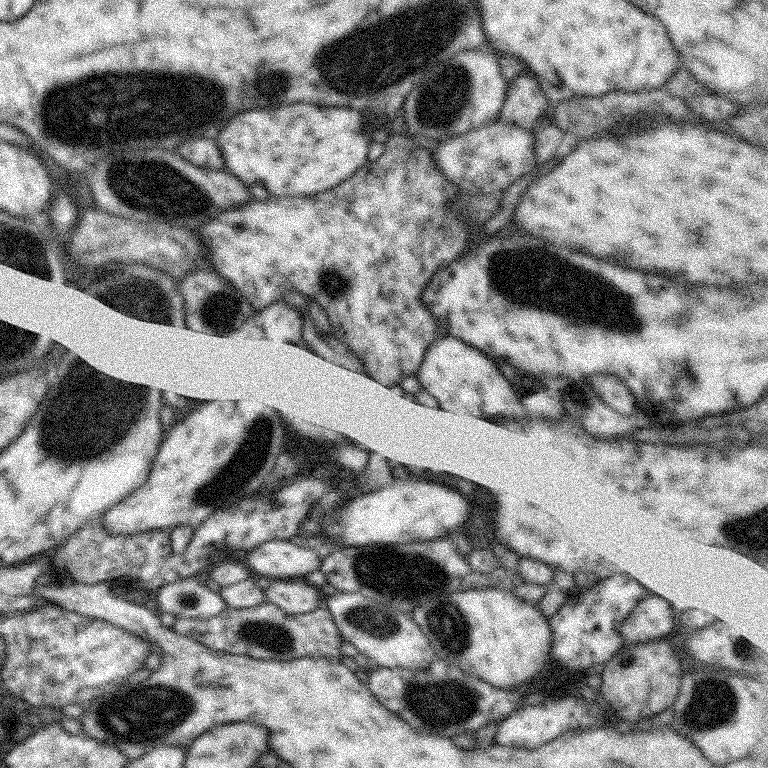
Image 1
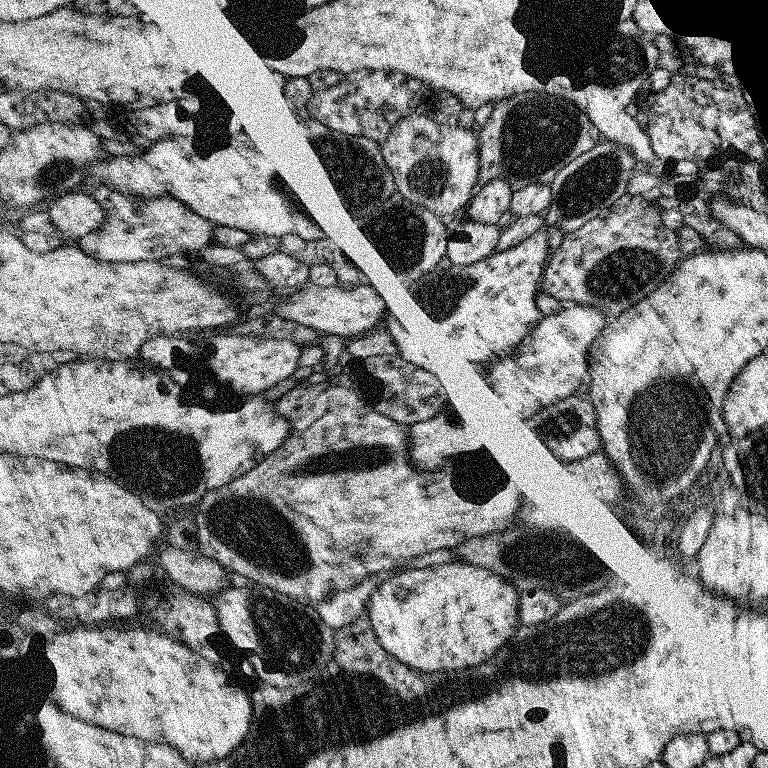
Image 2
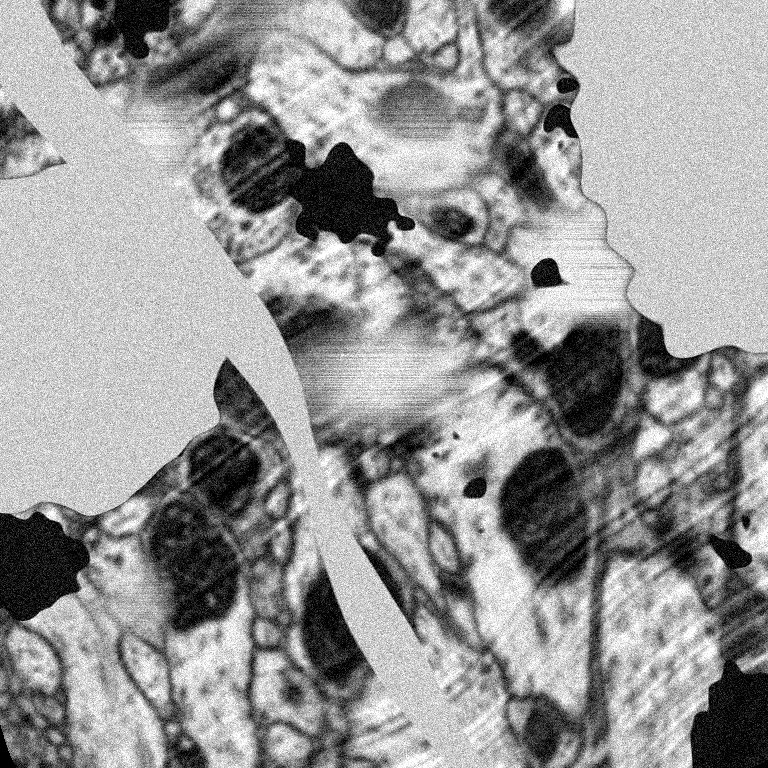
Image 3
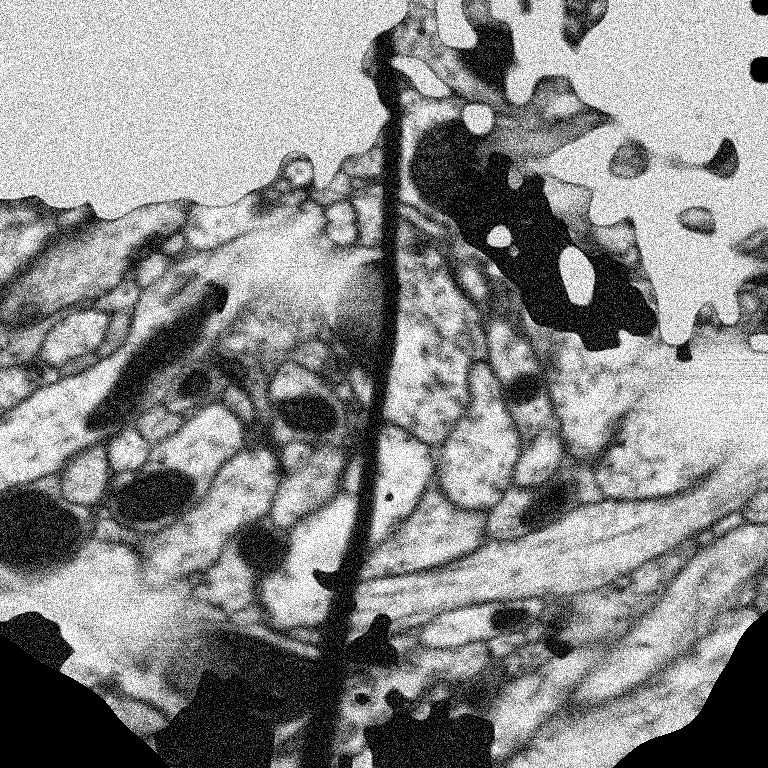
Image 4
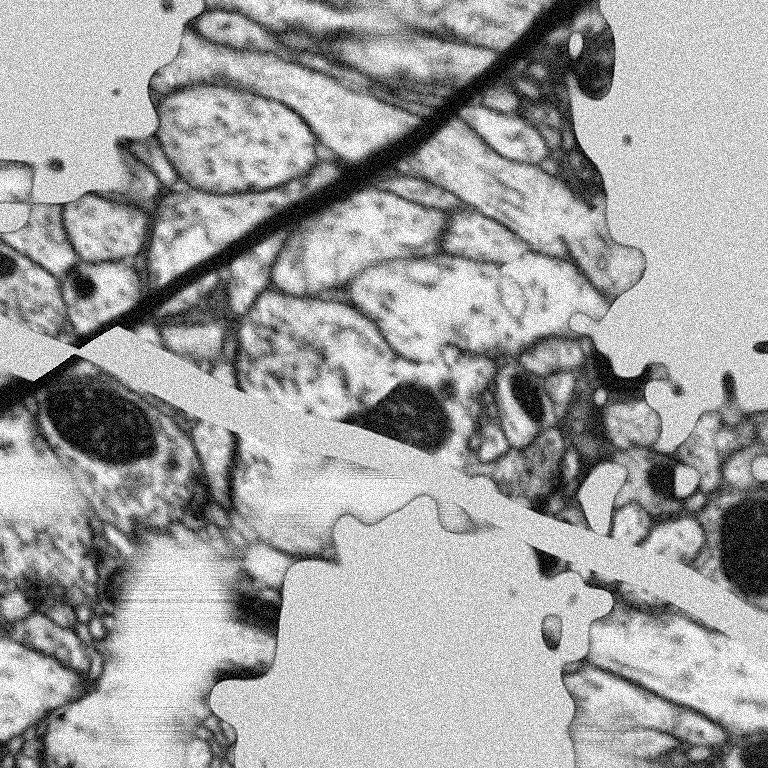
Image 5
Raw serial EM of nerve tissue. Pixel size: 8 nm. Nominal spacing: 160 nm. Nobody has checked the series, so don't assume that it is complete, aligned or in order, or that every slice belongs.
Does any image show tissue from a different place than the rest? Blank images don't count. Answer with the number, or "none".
none

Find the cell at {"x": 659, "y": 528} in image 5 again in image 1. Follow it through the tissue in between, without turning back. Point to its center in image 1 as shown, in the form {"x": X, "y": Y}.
{"x": 649, "y": 620}

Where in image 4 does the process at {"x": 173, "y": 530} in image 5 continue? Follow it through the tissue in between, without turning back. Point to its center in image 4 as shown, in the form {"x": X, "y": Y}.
{"x": 368, "y": 161}

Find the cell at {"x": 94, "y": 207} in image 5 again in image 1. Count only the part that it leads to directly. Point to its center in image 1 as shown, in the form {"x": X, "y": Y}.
{"x": 17, "y": 181}

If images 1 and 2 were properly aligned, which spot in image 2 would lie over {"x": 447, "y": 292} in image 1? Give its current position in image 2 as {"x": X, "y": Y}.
{"x": 240, "y": 449}

